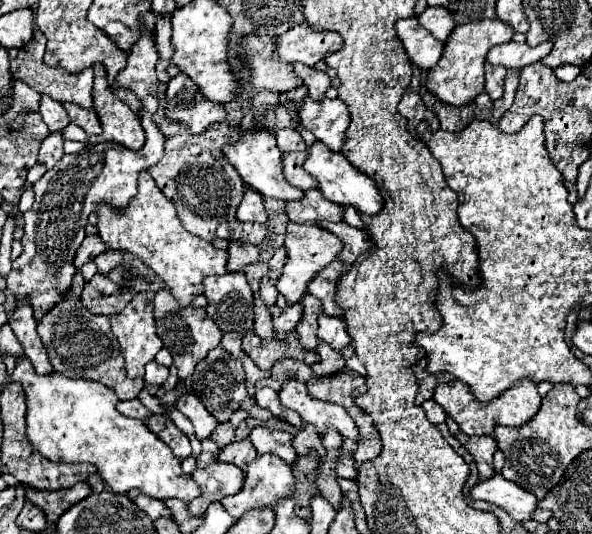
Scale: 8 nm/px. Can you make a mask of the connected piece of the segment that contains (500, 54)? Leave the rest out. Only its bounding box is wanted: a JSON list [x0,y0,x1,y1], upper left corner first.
[487,41,551,69]

